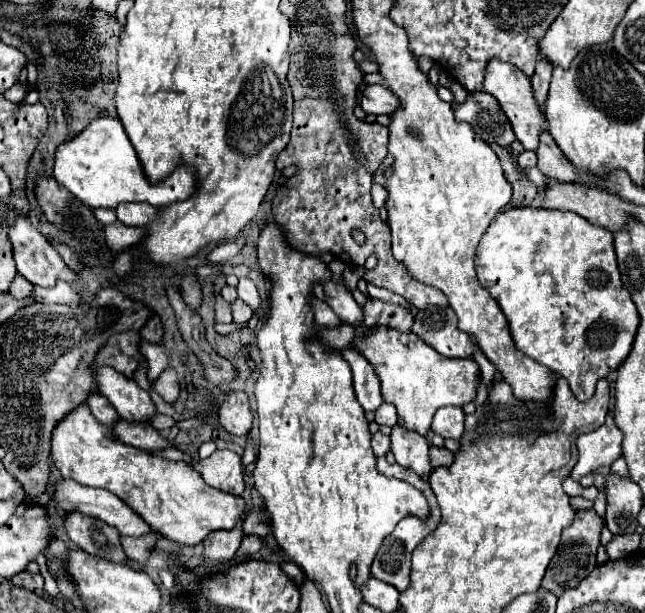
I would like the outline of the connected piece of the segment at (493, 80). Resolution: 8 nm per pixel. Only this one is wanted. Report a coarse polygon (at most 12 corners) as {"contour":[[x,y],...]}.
{"contour":[[493,60],[485,92],[493,94],[525,150],[537,150],[545,114],[531,78]]}

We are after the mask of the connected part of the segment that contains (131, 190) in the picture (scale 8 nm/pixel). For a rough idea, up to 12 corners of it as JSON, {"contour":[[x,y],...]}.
{"contour":[[109,116],[57,146],[53,178],[91,208],[167,206],[195,176],[145,178]]}

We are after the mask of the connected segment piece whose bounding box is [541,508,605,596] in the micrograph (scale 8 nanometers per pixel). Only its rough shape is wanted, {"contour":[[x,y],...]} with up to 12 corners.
{"contour":[[577,510],[541,586],[561,596],[597,564],[605,520]]}

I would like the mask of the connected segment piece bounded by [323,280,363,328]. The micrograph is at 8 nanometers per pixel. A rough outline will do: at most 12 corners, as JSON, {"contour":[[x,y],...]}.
{"contour":[[325,282],[325,302],[353,328],[363,310],[343,284]]}

